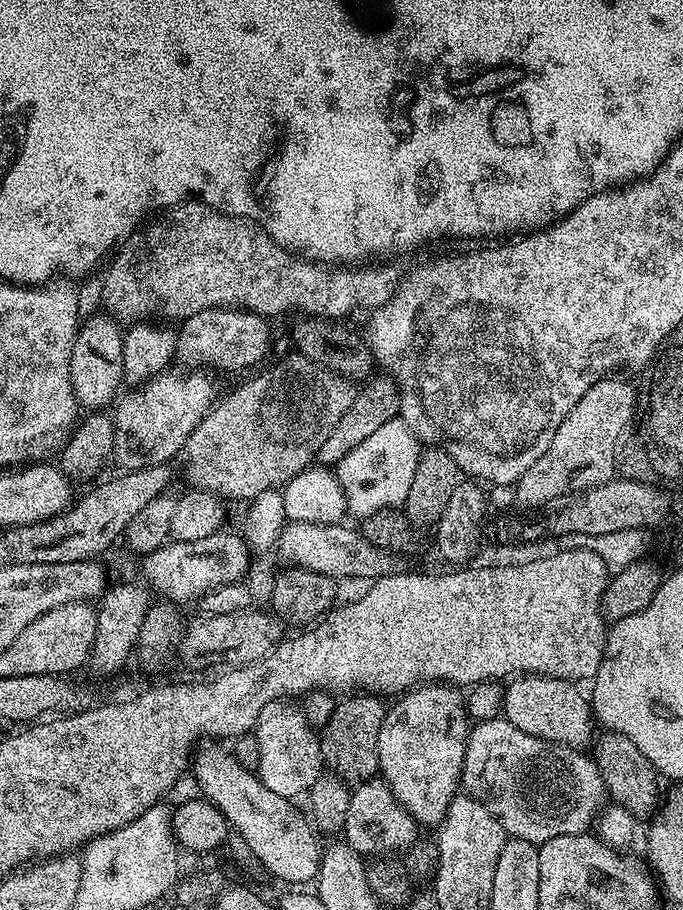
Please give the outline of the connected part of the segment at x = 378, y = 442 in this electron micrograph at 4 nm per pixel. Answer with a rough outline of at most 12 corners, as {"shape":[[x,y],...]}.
{"shape":[[397,418],[334,466],[349,517],[399,509],[422,445]]}

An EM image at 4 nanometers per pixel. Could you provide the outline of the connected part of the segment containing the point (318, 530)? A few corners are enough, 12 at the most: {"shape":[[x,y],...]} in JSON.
{"shape":[[289,521],[281,557],[335,580],[409,571],[346,524]]}

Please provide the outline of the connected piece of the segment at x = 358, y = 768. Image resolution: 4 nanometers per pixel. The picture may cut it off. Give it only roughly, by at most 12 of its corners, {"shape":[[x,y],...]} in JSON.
{"shape":[[337,703],[319,733],[325,765],[349,786],[380,771],[386,704]]}

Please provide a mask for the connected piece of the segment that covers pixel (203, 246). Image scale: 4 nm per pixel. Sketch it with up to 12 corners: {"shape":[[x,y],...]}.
{"shape":[[189,198],[111,257],[117,321],[339,321],[402,272],[329,266]]}

